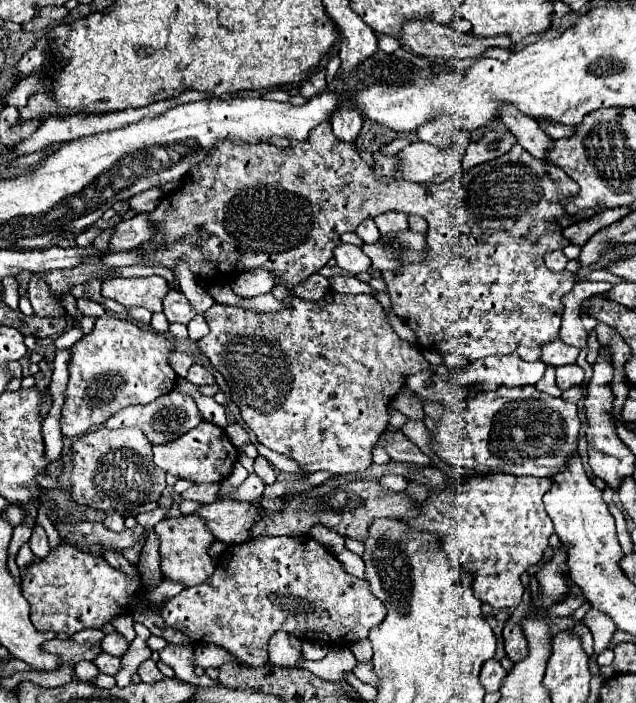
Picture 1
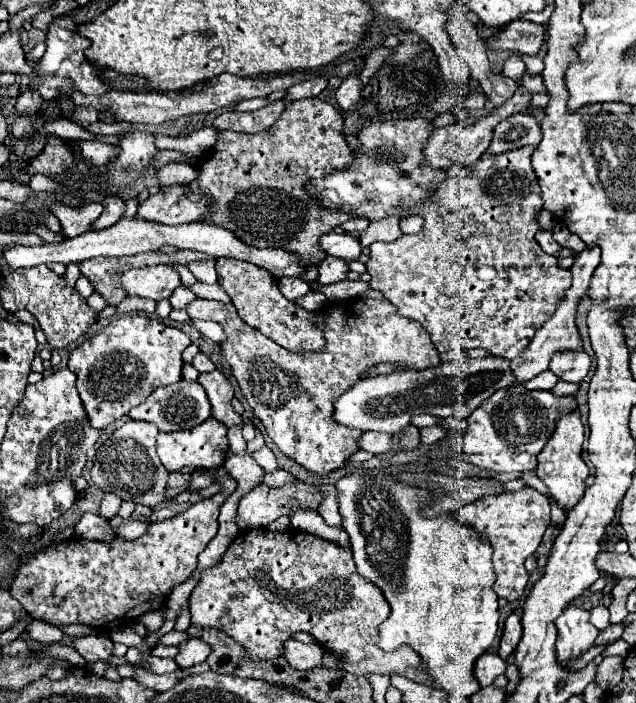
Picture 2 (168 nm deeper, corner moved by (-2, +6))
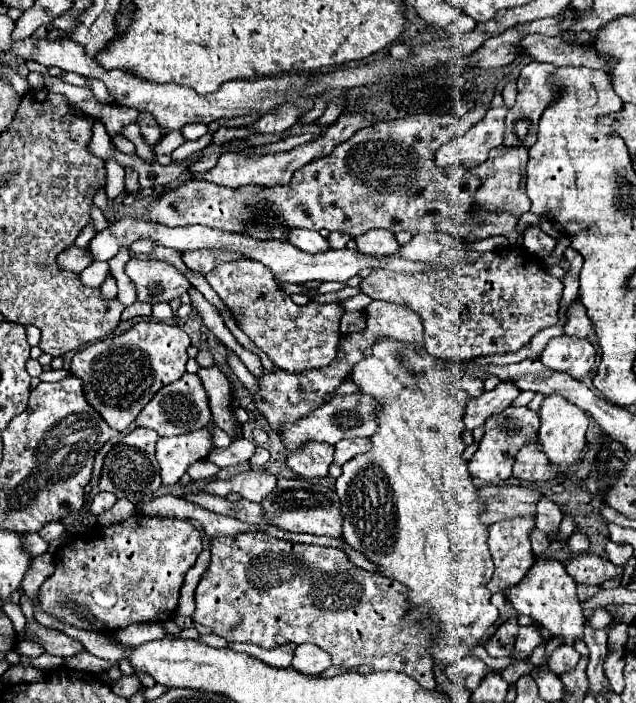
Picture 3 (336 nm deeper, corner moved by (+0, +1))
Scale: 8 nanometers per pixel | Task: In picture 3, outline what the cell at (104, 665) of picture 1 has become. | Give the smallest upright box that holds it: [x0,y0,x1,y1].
[25,622,85,658]

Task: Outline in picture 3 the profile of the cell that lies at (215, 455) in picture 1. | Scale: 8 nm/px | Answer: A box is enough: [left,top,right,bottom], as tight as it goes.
[157,428,213,484]

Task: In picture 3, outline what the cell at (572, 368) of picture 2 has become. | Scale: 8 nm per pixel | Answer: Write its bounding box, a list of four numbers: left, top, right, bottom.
[539,336,595,380]

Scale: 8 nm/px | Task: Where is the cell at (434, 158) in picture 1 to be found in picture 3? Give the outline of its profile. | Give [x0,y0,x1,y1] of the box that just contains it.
[435,108,507,168]

